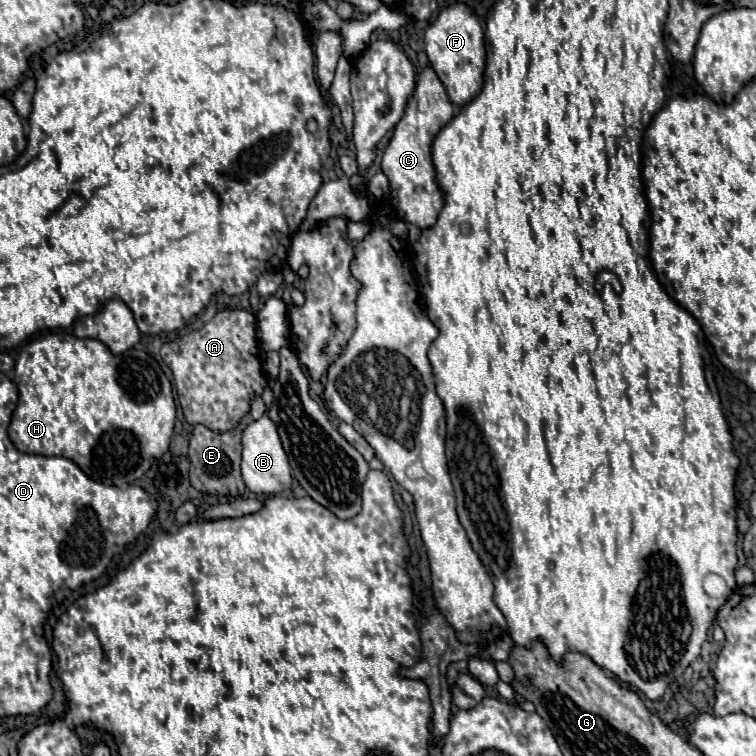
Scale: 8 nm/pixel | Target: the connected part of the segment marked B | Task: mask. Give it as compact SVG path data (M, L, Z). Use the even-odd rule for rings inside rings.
M266 391L264 401L266 401L266 413L260 419L252 421L242 433L242 465L240 467L242 467L242 479L244 479L246 487L252 493L256 493L256 495L274 495L274 493L280 493L280 491L284 491L292 485L292 475L290 475L288 457L282 449L276 425L268 417L270 401L272 401L270 391Z

